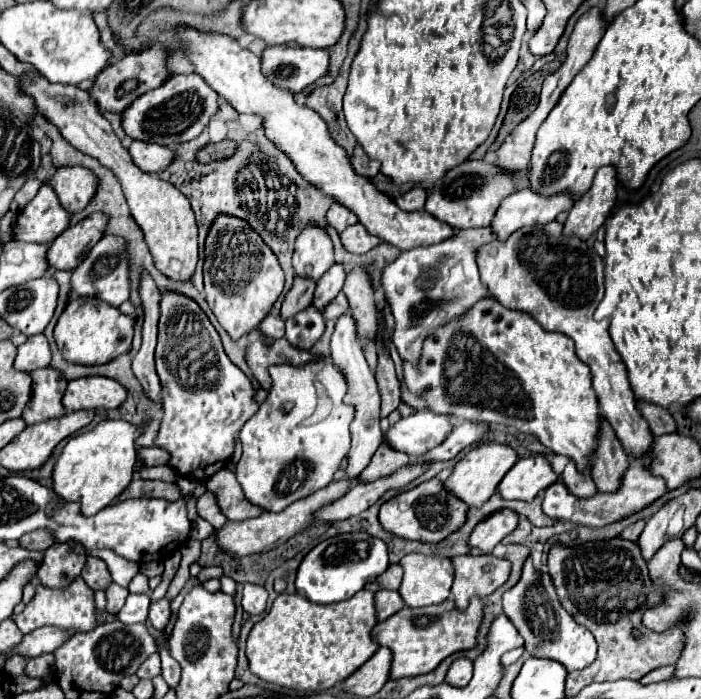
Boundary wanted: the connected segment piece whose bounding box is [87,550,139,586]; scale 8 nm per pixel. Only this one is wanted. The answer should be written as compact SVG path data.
M101 550L101 552L87 552L91 556L99 556L107 562L109 570L111 570L111 576L113 576L113 582L117 582L119 586L127 586L131 582L131 578L139 572L139 564L135 562L129 562L121 556L117 556L115 552L111 550Z

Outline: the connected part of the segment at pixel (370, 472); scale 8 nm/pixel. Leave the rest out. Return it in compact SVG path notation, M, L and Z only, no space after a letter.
M381 444L379 450L373 454L369 466L361 472L359 482L373 482L377 478L389 476L409 462L411 458L405 452L395 452L393 448L389 448L389 444Z

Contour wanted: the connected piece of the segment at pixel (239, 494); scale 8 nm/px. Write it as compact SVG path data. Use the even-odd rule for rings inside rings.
M227 466L215 472L215 476L207 478L205 484L207 484L207 490L211 490L217 496L217 504L221 512L227 516L227 520L239 522L239 520L247 520L263 514L263 508L251 504L243 496L243 490L237 478L233 478L233 470L229 470Z

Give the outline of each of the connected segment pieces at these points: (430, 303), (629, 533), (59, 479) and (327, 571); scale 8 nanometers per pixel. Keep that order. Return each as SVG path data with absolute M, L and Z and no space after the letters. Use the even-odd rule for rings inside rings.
M490 226L459 230L459 236L453 236L441 244L401 252L399 258L383 270L385 298L389 300L395 322L397 322L395 332L393 332L393 342L399 350L401 358L417 362L419 354L421 354L421 344L429 334L433 334L439 326L443 326L451 318L455 318L455 314L465 312L471 304L475 304L477 300L487 296L487 288L479 280L476 252L479 246L489 243L495 238L491 231ZM457 262L463 264L467 280L461 286L457 286L455 292L445 296L443 286L449 278L451 266L455 266ZM415 288L419 288L421 292L415 292Z
M637 520L637 522L629 524L629 526L621 532L621 536L623 536L623 538L627 538L627 540L633 540L633 542L635 542L635 540L639 538L639 534L641 534L643 526L645 526L645 520Z
M103 420L93 430L69 438L53 470L53 490L67 502L79 502L85 516L113 504L133 478L135 438L137 426L127 420Z
M365 532L339 534L331 540L319 542L301 562L295 578L297 594L315 604L333 604L351 598L367 582L375 580L389 566L387 546L383 540L373 538Z

